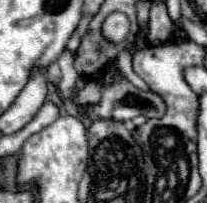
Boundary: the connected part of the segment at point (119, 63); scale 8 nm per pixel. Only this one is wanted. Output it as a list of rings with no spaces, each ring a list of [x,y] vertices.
[[[125,48],[125,50],[121,50],[119,54],[117,54],[117,58],[115,58],[115,66],[125,74],[125,78],[133,84],[133,86],[137,86],[139,90],[149,90],[149,86],[133,72],[133,68],[131,68],[131,56],[133,56],[133,52],[129,50],[129,48]]]

